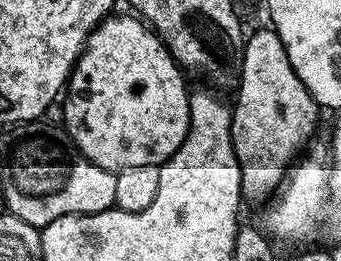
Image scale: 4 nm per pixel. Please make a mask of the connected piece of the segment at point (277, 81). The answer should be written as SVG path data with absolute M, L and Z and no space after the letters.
M266 28L246 38L245 65L248 70L255 69L259 86L255 89L255 101L247 101L237 109L239 159L248 166L255 165L255 185L263 193L282 186L292 164L291 157L300 156L299 148L314 135L319 121L315 100L301 79L297 79L281 39L274 28Z

